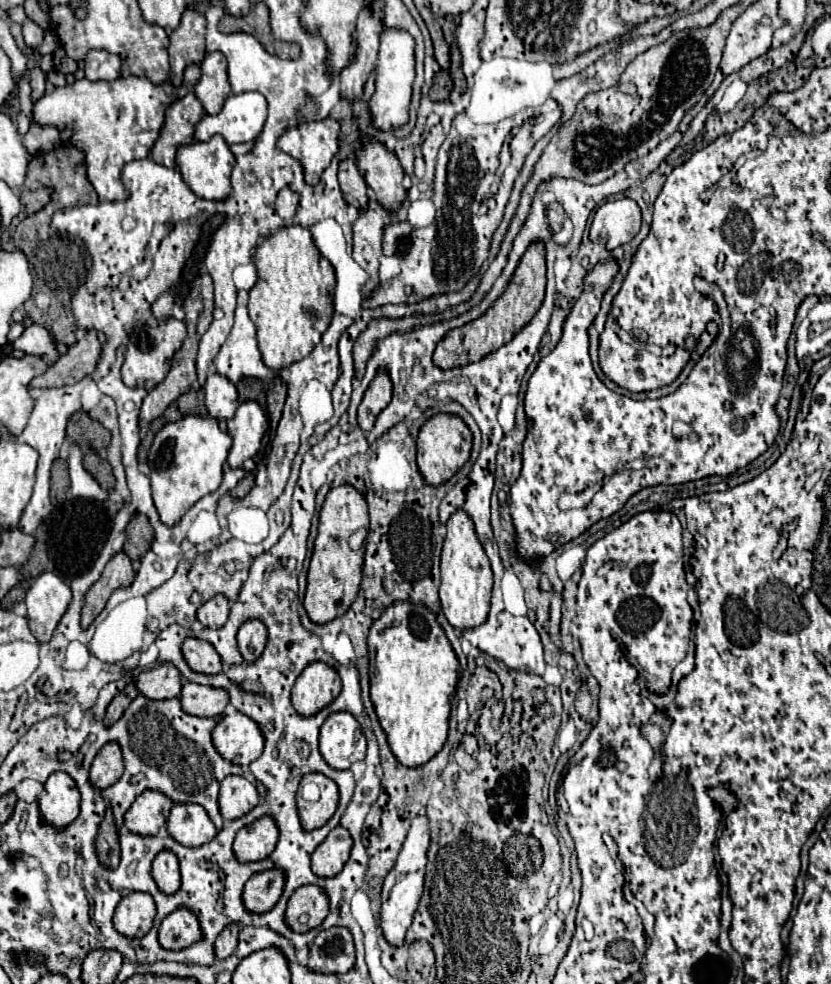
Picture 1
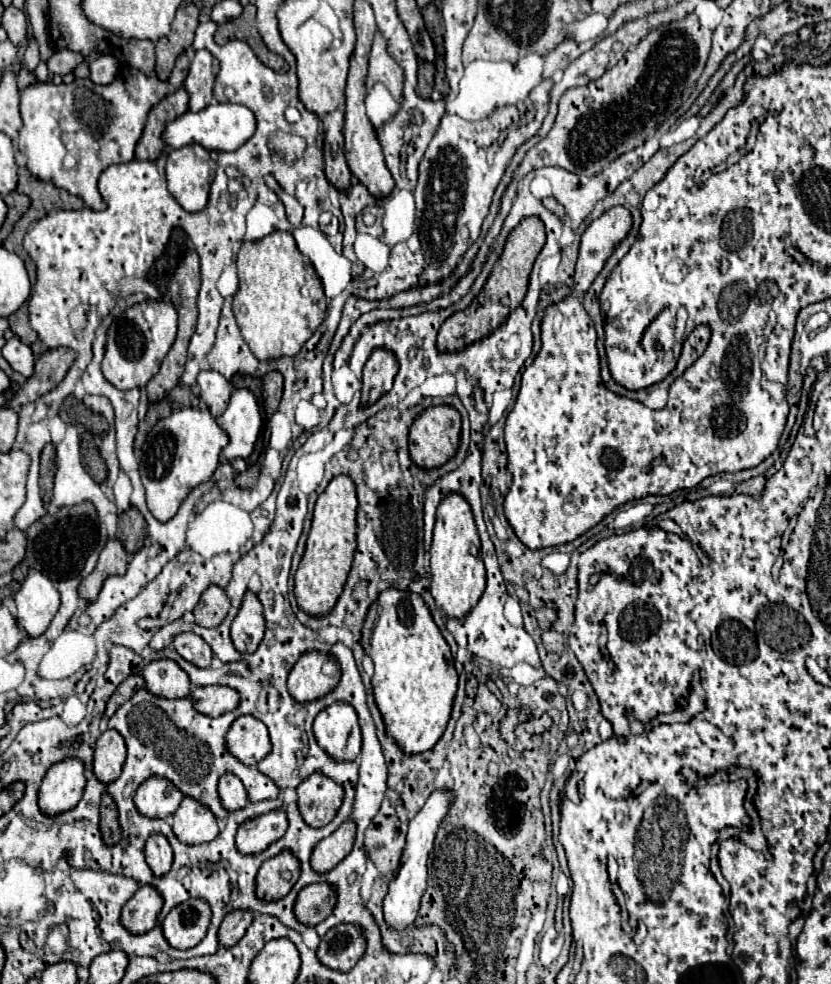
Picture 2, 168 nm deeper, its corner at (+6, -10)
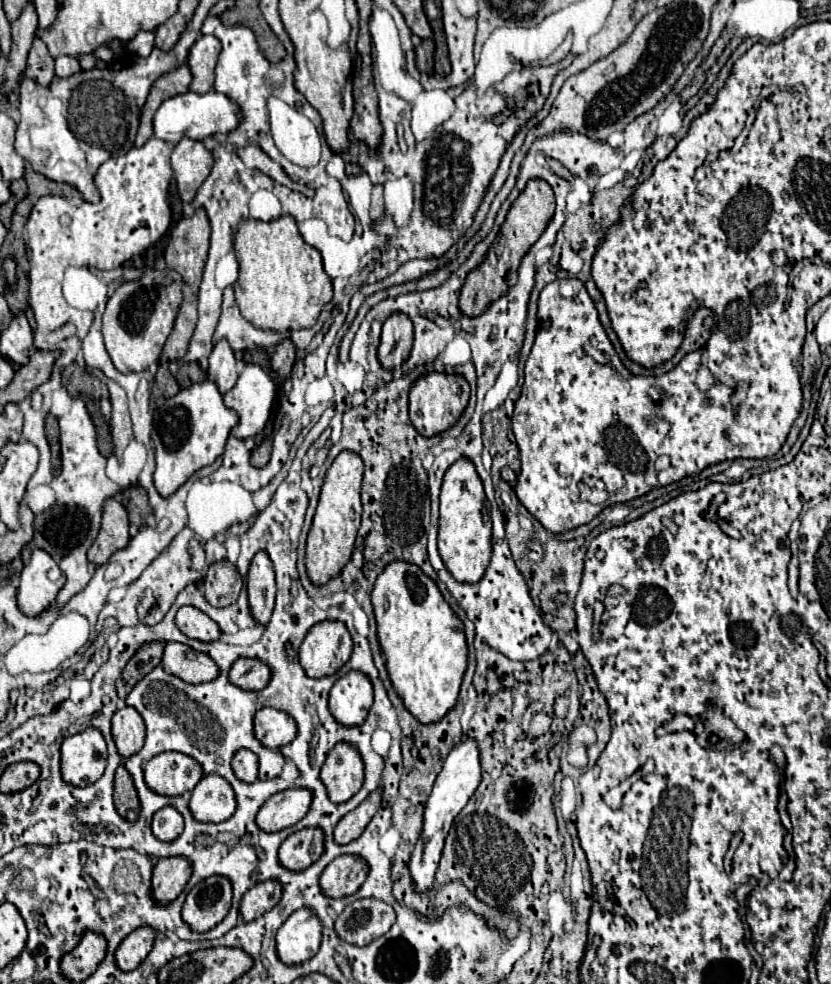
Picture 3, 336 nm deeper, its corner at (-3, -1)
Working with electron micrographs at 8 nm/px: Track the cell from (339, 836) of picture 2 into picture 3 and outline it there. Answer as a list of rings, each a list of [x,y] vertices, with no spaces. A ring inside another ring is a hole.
[[[376,789],[354,811],[350,811],[340,819],[340,823],[334,829],[334,841],[338,845],[346,845],[358,839],[366,829],[366,825],[370,823],[370,819],[374,817],[374,813],[378,811],[378,807],[380,807],[380,789]]]

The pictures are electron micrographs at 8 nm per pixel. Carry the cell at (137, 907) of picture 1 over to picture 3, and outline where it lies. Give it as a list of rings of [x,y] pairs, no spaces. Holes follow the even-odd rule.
[[[184,857],[160,859],[152,871],[152,899],[160,905],[172,903],[190,879],[190,867]]]

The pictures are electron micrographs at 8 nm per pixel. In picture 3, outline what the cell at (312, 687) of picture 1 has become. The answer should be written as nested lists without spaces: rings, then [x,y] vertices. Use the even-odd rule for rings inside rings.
[[[324,621],[312,627],[300,645],[300,665],[308,677],[334,675],[352,655],[352,639],[344,623]]]

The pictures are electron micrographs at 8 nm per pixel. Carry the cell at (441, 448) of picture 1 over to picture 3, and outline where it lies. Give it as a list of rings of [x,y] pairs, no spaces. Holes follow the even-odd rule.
[[[430,373],[418,379],[410,391],[410,421],[422,437],[434,437],[456,425],[460,415],[464,413],[470,397],[470,387],[460,375],[444,375]]]

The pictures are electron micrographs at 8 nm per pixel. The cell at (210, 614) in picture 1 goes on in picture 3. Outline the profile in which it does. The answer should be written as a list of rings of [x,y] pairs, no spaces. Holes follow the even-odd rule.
[[[230,561],[212,563],[204,579],[204,597],[212,607],[232,605],[242,589],[242,577]]]

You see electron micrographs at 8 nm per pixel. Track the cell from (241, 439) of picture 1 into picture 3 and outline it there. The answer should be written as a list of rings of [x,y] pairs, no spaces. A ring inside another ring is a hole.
[[[246,365],[238,377],[238,383],[232,391],[224,395],[224,403],[228,409],[238,413],[238,425],[232,429],[232,435],[240,441],[254,439],[262,433],[276,387],[266,371],[260,365]]]

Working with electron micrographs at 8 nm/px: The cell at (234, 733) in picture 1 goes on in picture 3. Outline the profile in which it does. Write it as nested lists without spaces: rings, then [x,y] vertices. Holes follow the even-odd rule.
[[[262,707],[254,715],[254,735],[268,749],[280,749],[296,737],[296,723],[284,711]]]

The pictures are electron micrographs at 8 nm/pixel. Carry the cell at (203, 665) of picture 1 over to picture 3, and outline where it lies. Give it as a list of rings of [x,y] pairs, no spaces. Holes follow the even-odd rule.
[[[180,607],[176,613],[176,627],[190,639],[198,639],[202,643],[212,643],[220,639],[218,625],[196,607]]]

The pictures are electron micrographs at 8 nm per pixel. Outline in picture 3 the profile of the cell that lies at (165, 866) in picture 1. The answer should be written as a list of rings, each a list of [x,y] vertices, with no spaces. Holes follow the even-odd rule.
[[[162,807],[152,819],[152,833],[156,839],[160,839],[164,843],[178,839],[182,829],[184,829],[182,815],[172,807]]]

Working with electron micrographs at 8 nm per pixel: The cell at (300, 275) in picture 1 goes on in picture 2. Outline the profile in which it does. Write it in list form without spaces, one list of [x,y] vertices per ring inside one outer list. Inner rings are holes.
[[[275,230],[255,242],[241,242],[237,252],[239,290],[233,296],[233,314],[245,342],[259,360],[295,356],[323,322],[327,300],[313,264],[297,250],[289,232]]]

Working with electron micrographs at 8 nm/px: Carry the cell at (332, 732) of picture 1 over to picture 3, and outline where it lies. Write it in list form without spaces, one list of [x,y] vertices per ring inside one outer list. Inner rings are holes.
[[[350,671],[330,689],[328,707],[340,725],[360,727],[366,721],[372,701],[374,697],[368,677],[358,671]]]

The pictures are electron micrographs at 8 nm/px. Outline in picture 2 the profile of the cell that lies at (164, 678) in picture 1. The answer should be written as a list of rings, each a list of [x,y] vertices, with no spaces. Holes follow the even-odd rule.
[[[161,658],[153,660],[143,670],[145,688],[161,698],[185,698],[191,692],[191,682],[187,672],[173,660]]]

